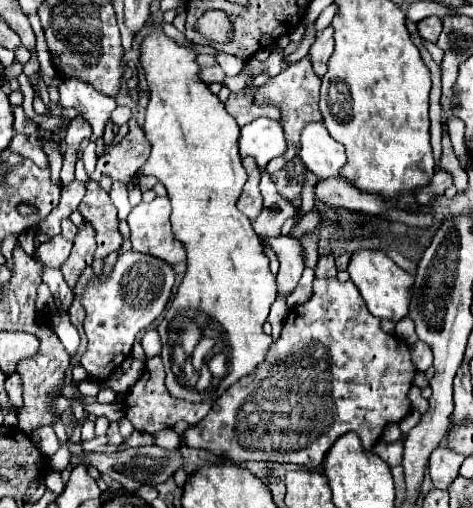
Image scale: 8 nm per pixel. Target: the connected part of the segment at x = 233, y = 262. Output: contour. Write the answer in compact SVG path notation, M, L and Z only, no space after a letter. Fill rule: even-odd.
M150 24L150 32L142 38L140 42L140 66L146 74L148 82L148 94L150 102L146 108L146 122L144 122L144 134L146 140L152 144L152 152L146 160L146 164L140 168L140 174L150 174L156 176L168 190L168 198L172 202L172 230L174 236L186 244L188 252L188 268L182 278L182 284L164 314L164 320L158 326L158 334L162 336L162 362L166 368L166 386L170 394L182 400L190 402L200 402L206 400L206 396L220 396L228 386L238 382L242 376L250 374L258 362L266 356L266 350L274 342L272 336L262 332L262 324L268 318L270 306L276 298L276 278L268 268L268 258L262 252L262 240L256 236L252 230L250 220L236 208L236 200L240 198L242 186L246 184L246 170L242 166L242 158L238 154L238 138L240 138L240 128L236 126L234 118L228 114L224 102L218 100L208 88L204 80L200 80L200 64L196 62L198 52L190 46L184 44L180 46L176 40L164 34L162 24ZM188 308L200 308L204 310L210 318L214 318L222 330L228 336L228 372L220 380L216 390L204 390L198 392L192 386L184 386L174 370L172 370L172 342L170 342L170 332L172 328L178 328L180 322L178 318L184 316L184 310Z

